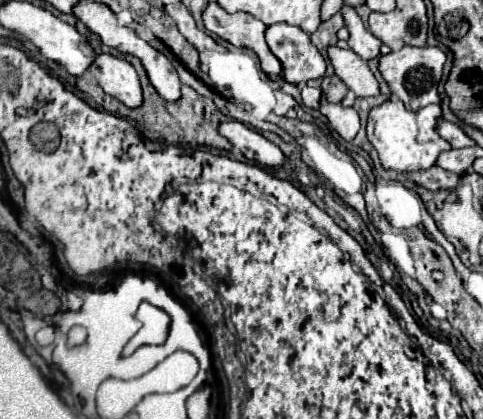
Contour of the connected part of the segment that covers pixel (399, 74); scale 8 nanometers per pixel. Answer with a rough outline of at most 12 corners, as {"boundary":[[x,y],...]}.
{"boundary":[[404,46],[380,74],[408,110],[440,102],[440,48]]}

